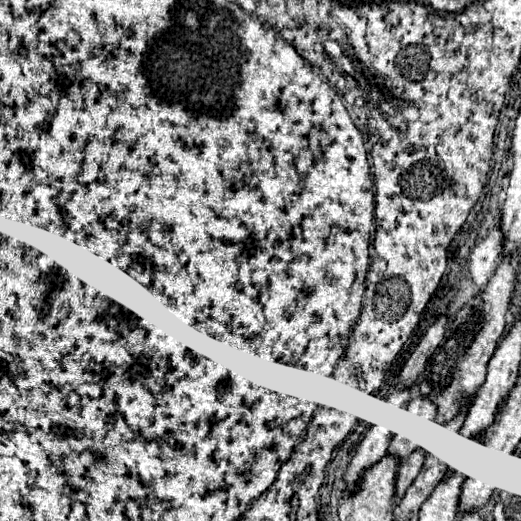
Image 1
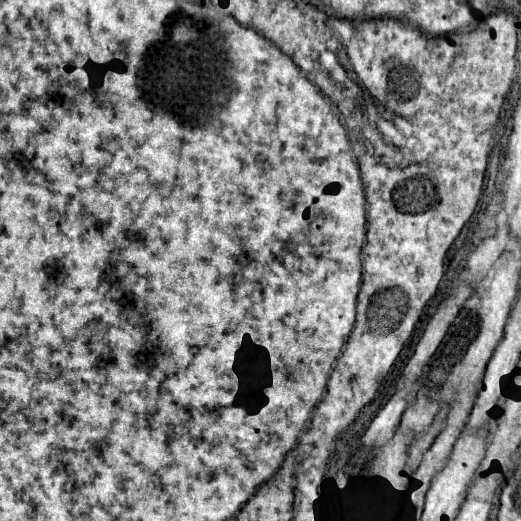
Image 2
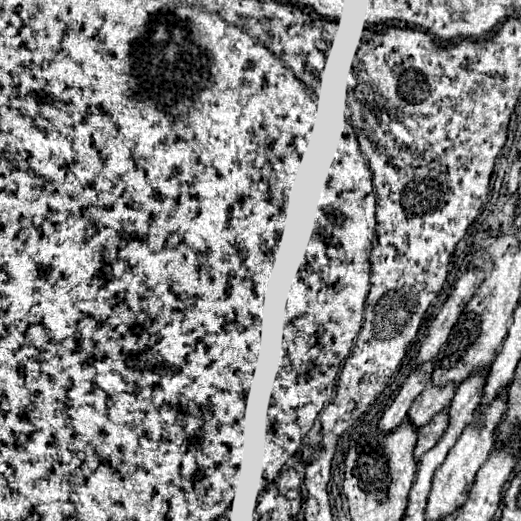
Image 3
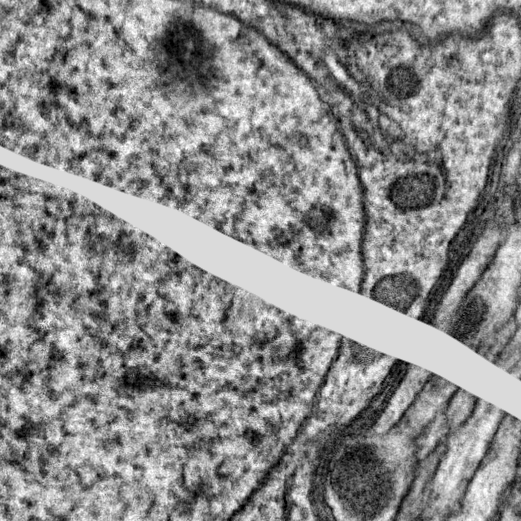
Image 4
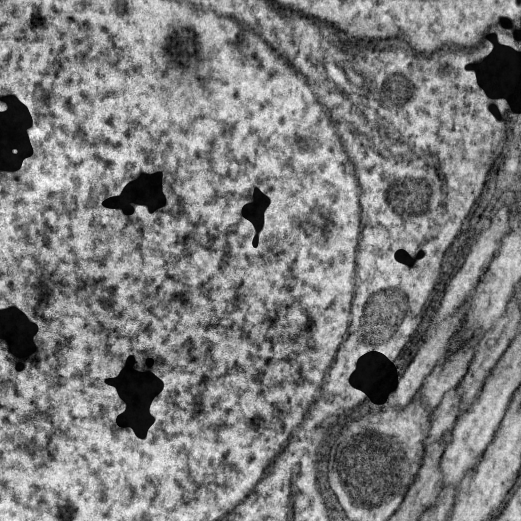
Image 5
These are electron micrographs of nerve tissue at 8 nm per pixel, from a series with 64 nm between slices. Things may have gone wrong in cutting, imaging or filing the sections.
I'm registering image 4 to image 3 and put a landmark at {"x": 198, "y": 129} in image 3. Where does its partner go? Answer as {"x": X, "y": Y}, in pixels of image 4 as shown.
{"x": 209, "y": 125}

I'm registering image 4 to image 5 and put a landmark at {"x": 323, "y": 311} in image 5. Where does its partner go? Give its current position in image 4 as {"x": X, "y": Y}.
{"x": 312, "y": 332}

